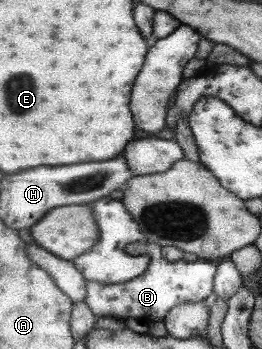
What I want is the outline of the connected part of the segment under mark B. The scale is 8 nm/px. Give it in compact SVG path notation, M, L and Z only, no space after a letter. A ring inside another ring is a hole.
M134 242L128 246L130 255L149 255L149 268L140 277L122 284L103 284L102 282L87 282L85 303L99 317L114 317L115 319L138 318L142 321L163 320L169 310L182 303L204 301L213 294L217 266L212 261L184 259L170 262L158 243Z

